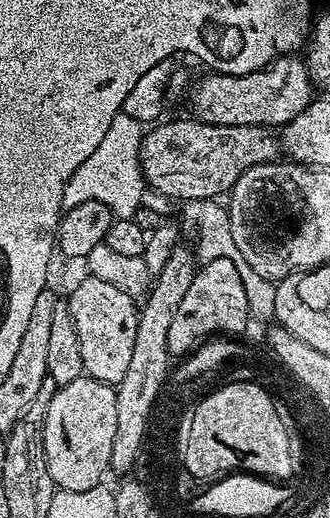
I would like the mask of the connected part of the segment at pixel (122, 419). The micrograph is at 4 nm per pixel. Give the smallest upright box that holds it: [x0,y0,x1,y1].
[110,245,196,471]

